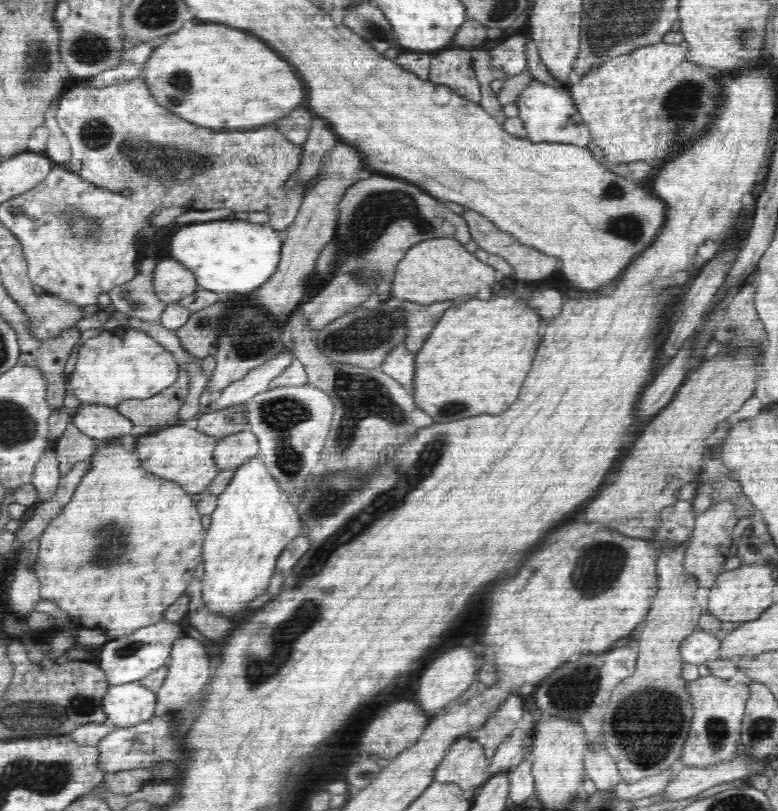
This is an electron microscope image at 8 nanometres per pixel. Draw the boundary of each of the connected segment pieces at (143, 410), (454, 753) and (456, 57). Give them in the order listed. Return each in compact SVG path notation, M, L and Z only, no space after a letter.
M180 368L178 380L157 395L145 400L128 399L118 404L120 414L129 418L134 426L163 428L175 420L190 390L190 377Z
M466 736L456 739L451 745L434 771L434 780L457 784L463 791L478 790L489 779L490 761L486 760L484 748Z
M446 49L431 59L429 81L432 84L445 84L456 94L472 102L480 102L480 89L477 87L470 55L471 49Z

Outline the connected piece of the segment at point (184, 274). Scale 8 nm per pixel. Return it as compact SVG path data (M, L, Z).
M162 257L153 271L153 293L167 304L178 303L184 295L196 292L197 285L194 274L170 257Z

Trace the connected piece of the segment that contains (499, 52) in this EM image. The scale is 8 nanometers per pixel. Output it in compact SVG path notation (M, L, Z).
M512 35L490 50L490 66L512 78L527 70L526 36Z

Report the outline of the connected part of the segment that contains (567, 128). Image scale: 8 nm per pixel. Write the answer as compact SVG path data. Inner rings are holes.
M532 79L515 100L518 114L527 130L527 139L533 143L564 143L586 147L591 140L589 128L584 124L568 87L560 87Z

